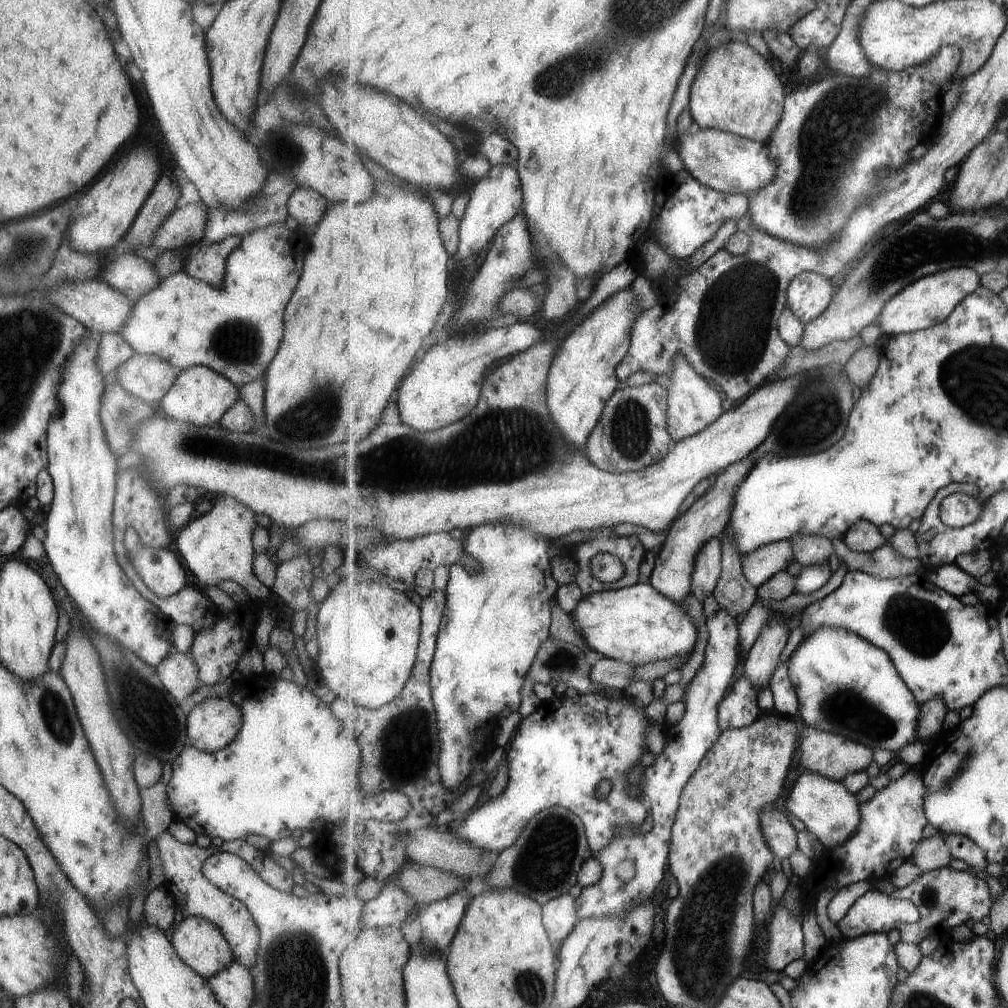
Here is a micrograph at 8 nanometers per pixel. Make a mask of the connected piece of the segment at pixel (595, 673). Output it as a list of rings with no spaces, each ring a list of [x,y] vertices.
[[[604,657],[592,668],[592,677],[594,683],[606,688],[625,690],[635,682],[637,671],[636,664]]]

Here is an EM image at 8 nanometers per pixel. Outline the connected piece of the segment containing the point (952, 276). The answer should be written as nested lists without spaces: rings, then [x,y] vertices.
[[[971,267],[952,268],[918,280],[886,306],[882,316],[878,318],[881,333],[892,338],[898,334],[918,332],[941,324],[952,316],[962,300],[966,300],[983,286],[983,280],[984,276]]]

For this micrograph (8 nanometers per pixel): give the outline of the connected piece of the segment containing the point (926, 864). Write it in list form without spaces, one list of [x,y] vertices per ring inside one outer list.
[[[939,832],[932,838],[924,838],[918,844],[913,855],[913,864],[916,864],[925,873],[950,866],[950,862],[954,859],[949,842]]]

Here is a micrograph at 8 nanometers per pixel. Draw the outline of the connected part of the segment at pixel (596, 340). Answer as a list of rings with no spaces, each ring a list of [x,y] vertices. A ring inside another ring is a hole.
[[[630,286],[595,308],[594,314],[569,333],[558,350],[549,376],[548,402],[554,422],[574,448],[587,448],[610,398],[622,387],[618,366],[629,356],[634,326],[644,310]]]

